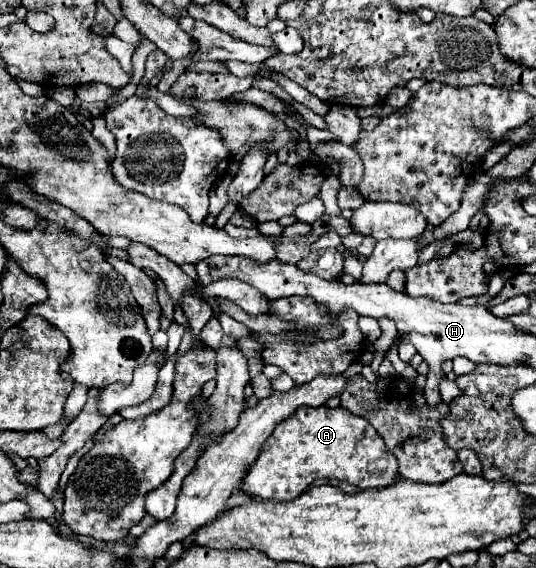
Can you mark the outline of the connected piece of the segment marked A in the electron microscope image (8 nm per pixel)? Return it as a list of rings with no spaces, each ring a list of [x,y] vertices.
[[[299,408],[291,418],[281,422],[269,440],[261,446],[257,460],[251,464],[247,476],[243,478],[241,490],[255,500],[293,500],[301,496],[313,482],[317,480],[347,480],[349,484],[365,490],[365,488],[385,488],[395,482],[399,476],[397,458],[385,448],[385,442],[377,434],[377,430],[361,416],[351,414],[345,408]]]

